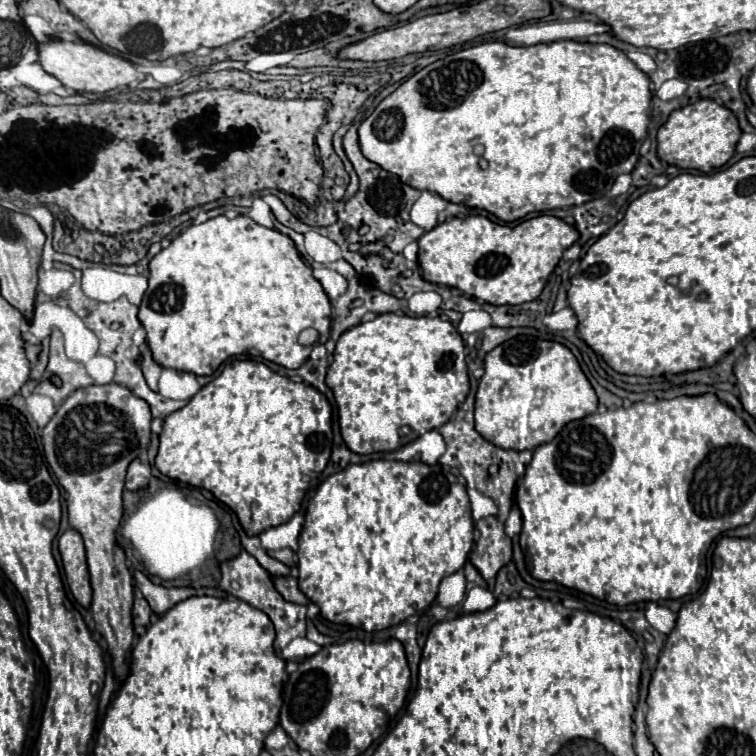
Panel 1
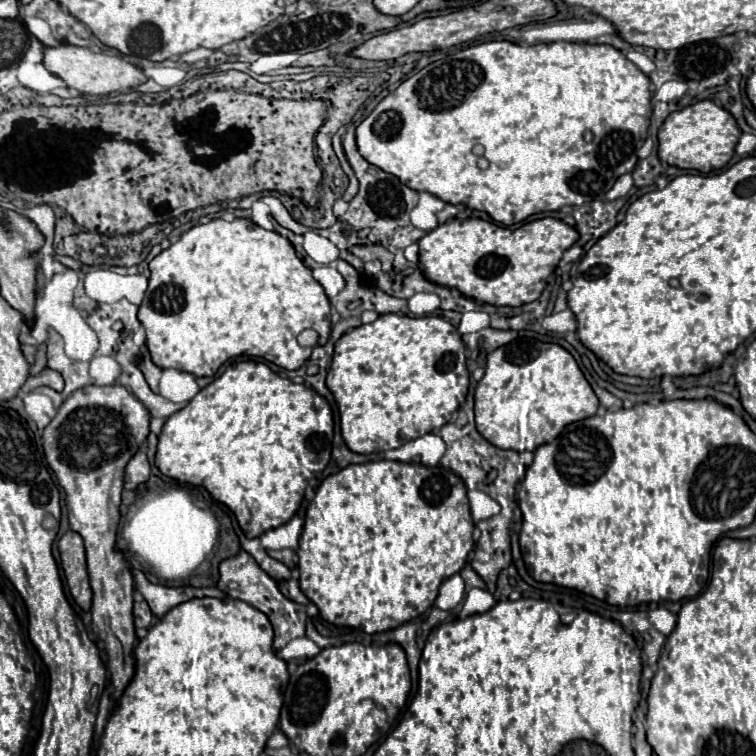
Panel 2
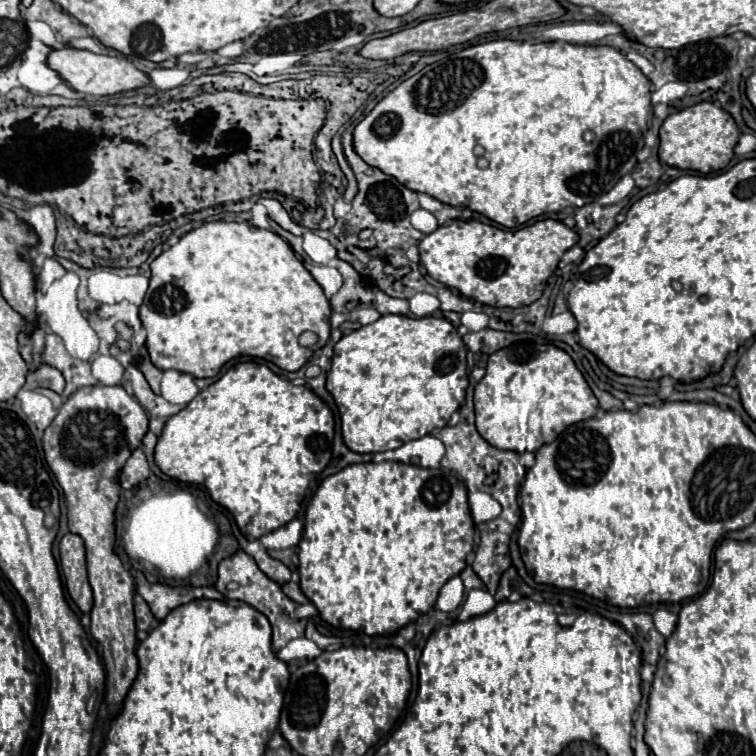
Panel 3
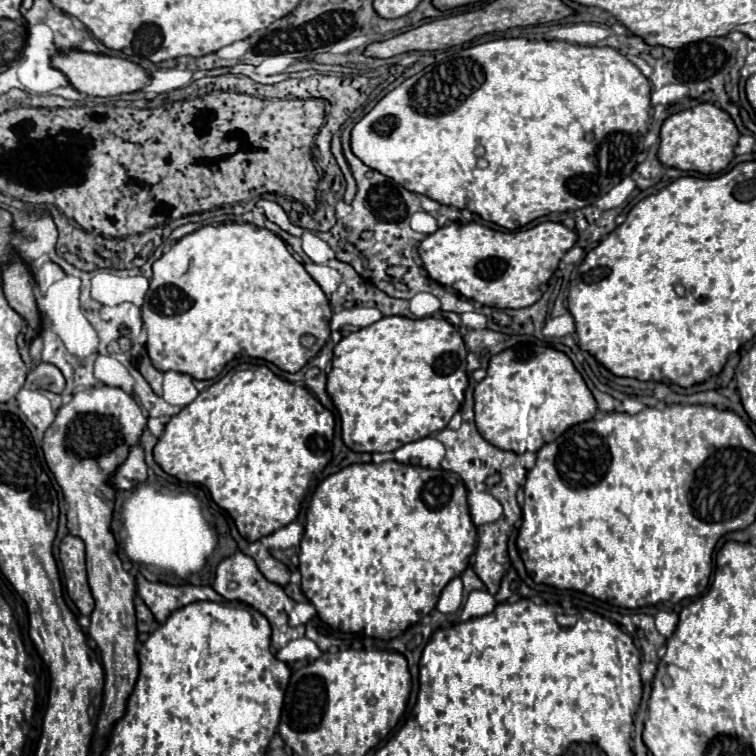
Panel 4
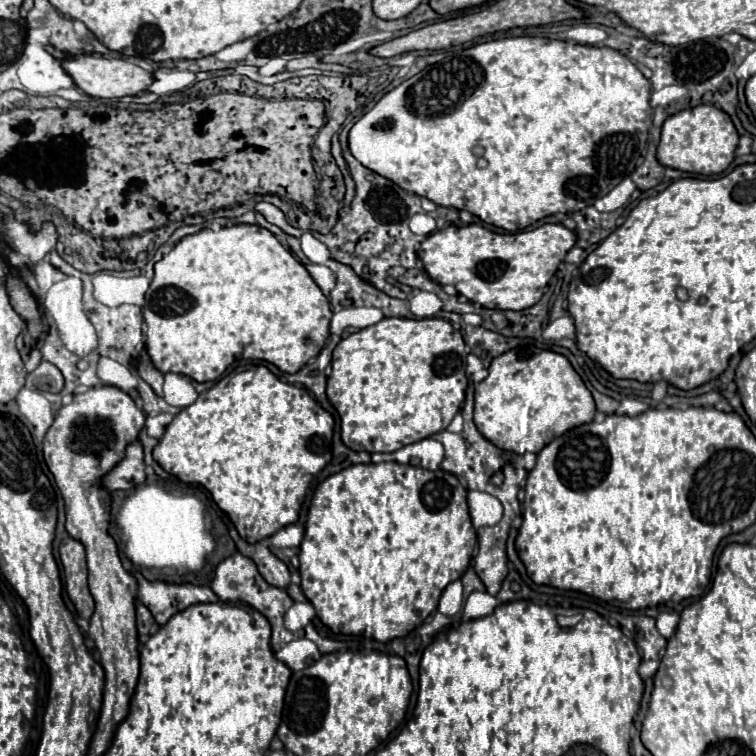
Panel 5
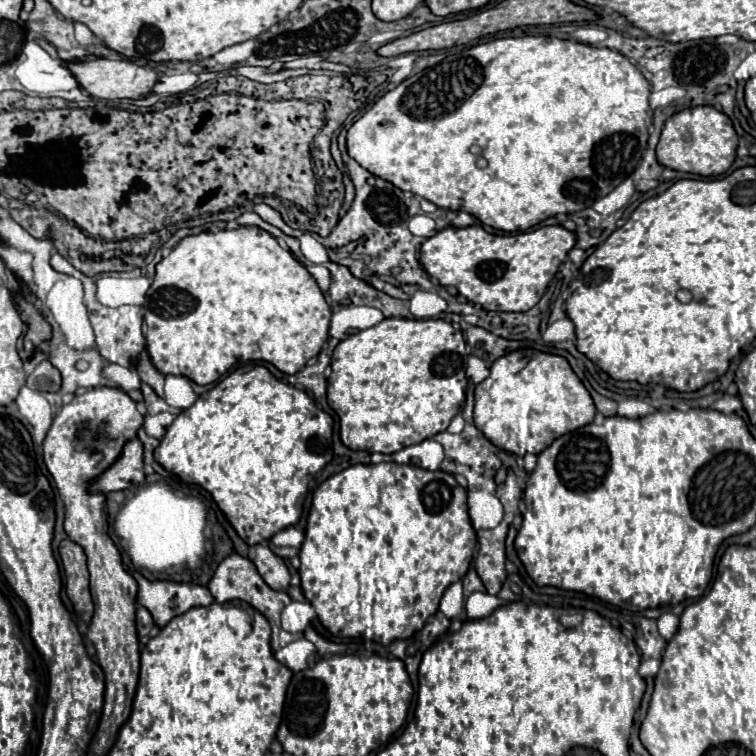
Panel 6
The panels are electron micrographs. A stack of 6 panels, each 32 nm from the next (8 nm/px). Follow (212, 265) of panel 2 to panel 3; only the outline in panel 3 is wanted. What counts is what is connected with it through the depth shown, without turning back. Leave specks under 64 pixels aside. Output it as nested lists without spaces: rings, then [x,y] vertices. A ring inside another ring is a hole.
[[[220,220],[202,224],[162,252],[150,268],[150,288],[140,306],[140,320],[148,332],[146,348],[150,360],[160,370],[188,372],[194,378],[214,378],[228,360],[252,356],[272,360],[282,370],[298,372],[330,338],[332,308],[320,284],[316,284],[312,274],[294,256],[284,238],[250,222]],[[302,332],[314,332],[318,342],[312,348],[302,348],[298,344]]]

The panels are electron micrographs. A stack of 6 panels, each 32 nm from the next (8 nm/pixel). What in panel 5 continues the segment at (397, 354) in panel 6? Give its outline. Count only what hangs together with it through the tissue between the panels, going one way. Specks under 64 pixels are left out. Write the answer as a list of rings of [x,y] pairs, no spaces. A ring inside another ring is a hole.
[[[384,318],[340,340],[332,354],[332,374],[328,376],[326,392],[340,416],[342,442],[356,452],[396,452],[400,446],[446,430],[464,402],[468,386],[466,356],[462,334],[442,318]]]

